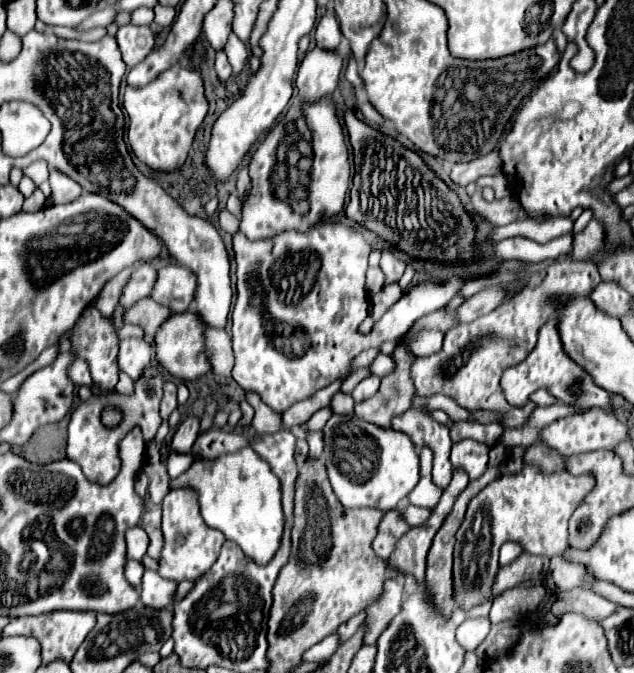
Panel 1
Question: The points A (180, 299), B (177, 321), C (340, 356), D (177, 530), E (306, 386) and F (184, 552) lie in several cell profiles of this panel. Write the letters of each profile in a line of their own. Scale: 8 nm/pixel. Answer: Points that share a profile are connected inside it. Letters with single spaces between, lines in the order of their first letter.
A
B
C E
D F

